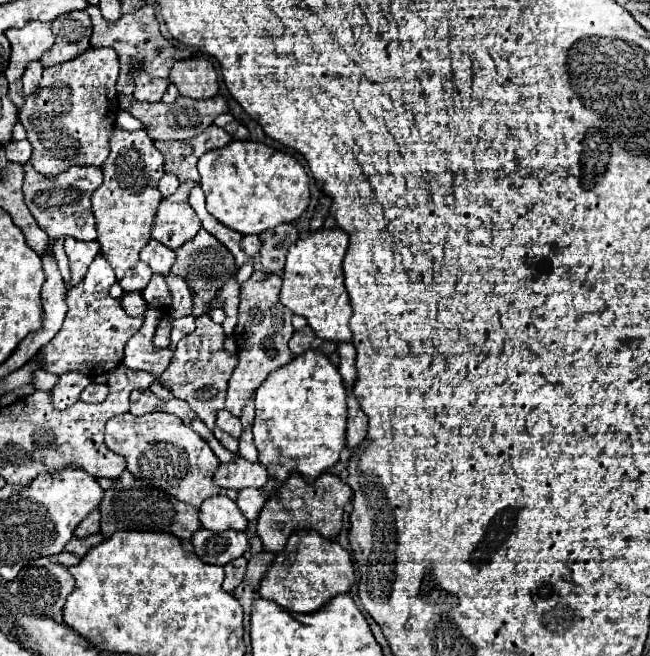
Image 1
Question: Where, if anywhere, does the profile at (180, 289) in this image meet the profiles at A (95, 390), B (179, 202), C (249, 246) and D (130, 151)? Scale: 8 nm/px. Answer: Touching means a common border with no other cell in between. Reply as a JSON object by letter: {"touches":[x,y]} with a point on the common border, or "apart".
{"A":"apart","B":"apart","C":"apart","D":"apart"}

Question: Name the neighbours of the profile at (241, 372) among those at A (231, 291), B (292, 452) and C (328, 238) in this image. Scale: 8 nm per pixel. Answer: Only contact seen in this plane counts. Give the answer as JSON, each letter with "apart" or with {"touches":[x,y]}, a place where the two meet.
{"A":{"touches":[237,309]},"B":{"touches":[270,373]},"C":{"touches":[280,301]}}

